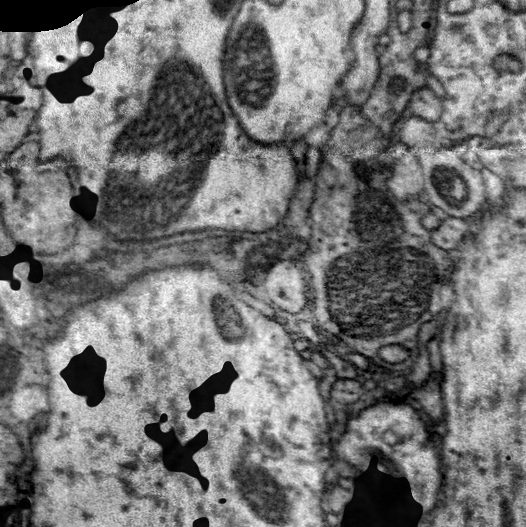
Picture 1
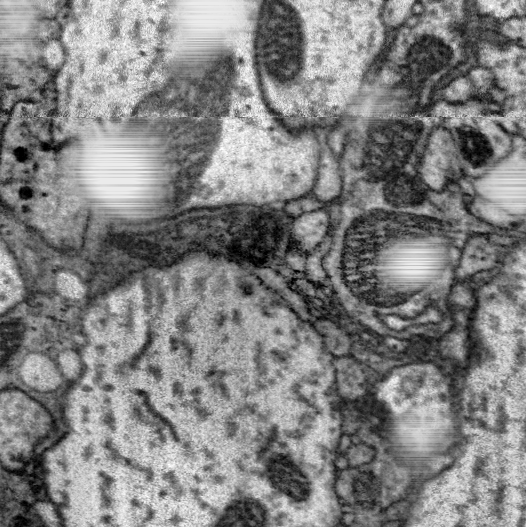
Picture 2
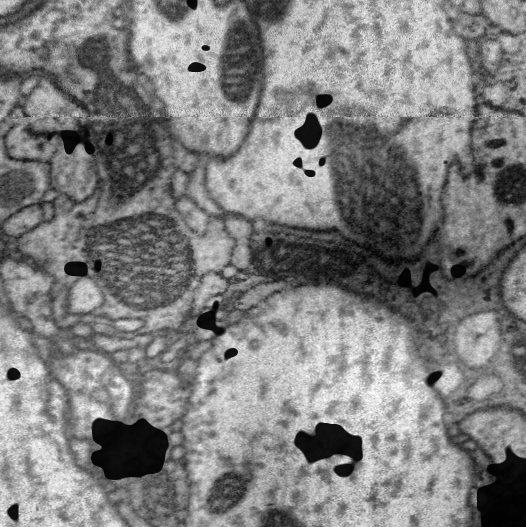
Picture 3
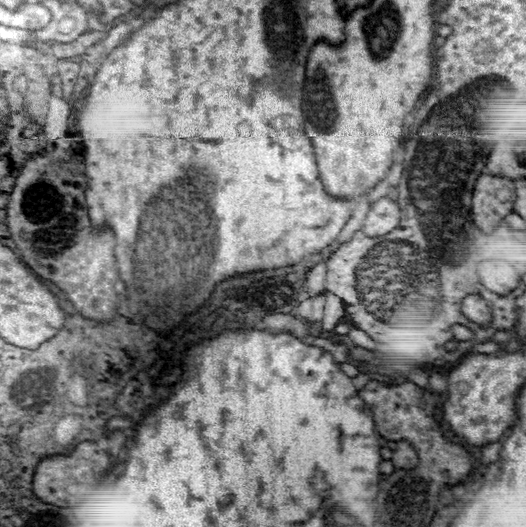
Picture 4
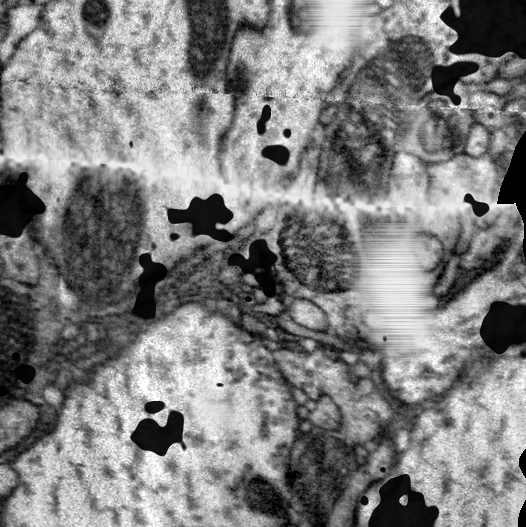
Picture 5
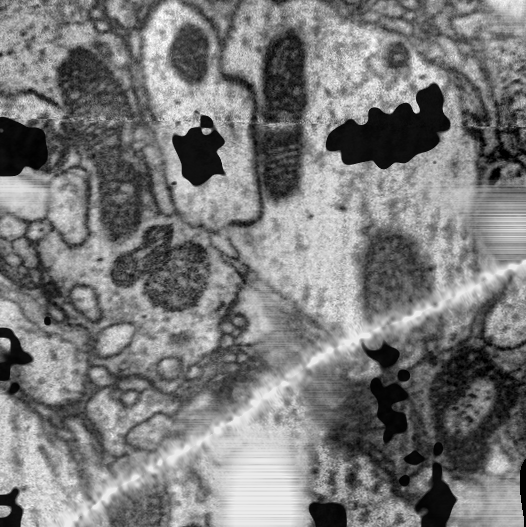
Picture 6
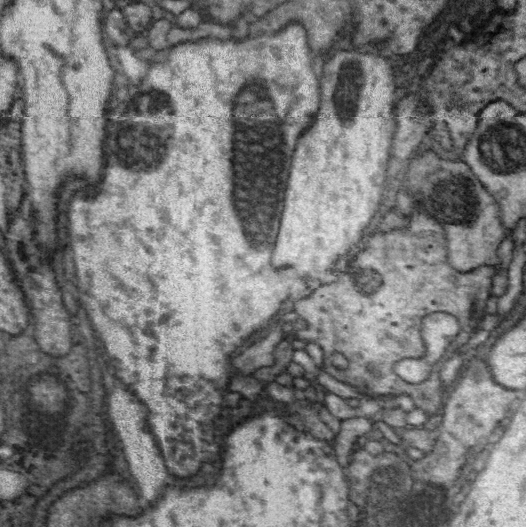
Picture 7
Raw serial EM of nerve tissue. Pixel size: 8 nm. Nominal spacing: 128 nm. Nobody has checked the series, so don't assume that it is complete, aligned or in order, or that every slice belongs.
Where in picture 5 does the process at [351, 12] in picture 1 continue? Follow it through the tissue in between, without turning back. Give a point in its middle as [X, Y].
[281, 77]

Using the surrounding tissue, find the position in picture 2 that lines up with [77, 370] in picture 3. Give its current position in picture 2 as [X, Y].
[448, 370]

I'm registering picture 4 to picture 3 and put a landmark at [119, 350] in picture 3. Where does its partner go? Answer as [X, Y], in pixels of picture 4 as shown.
[440, 368]

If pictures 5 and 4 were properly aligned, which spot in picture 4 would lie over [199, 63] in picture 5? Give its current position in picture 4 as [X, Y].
[280, 108]

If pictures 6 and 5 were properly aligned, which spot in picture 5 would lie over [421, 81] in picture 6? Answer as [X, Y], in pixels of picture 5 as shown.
[69, 41]

